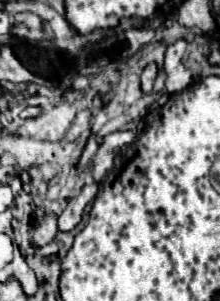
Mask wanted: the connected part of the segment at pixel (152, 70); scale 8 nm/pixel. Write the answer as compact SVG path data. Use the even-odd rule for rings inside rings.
M147 64L141 74L141 88L143 92L149 92L153 88L153 82L157 78L157 64Z

